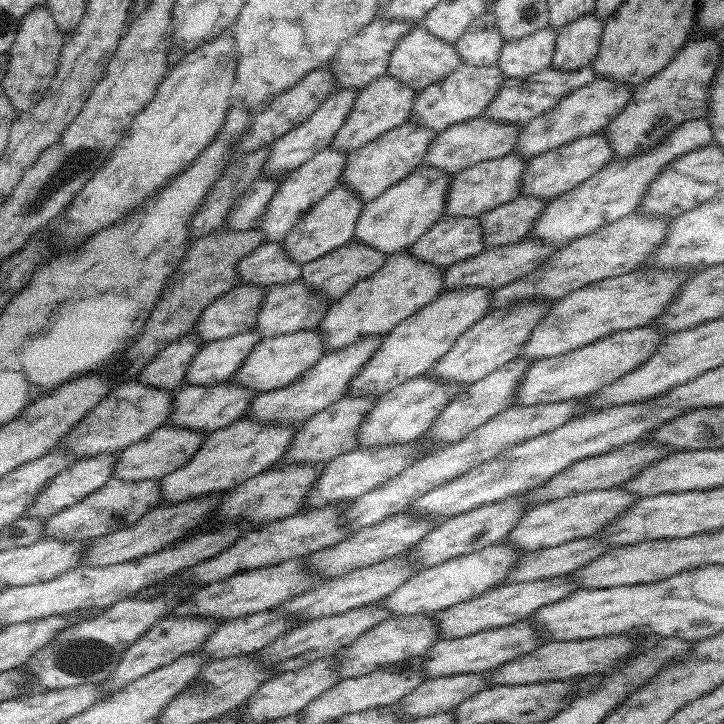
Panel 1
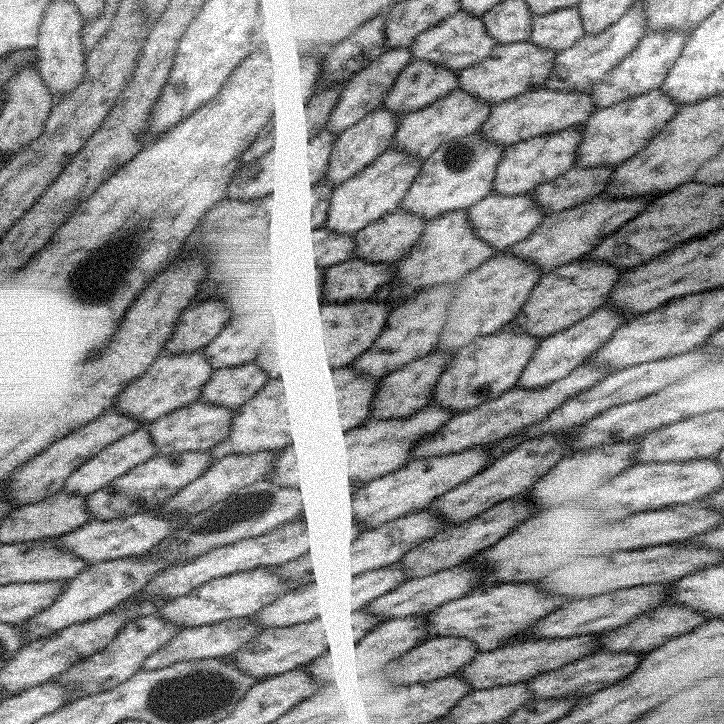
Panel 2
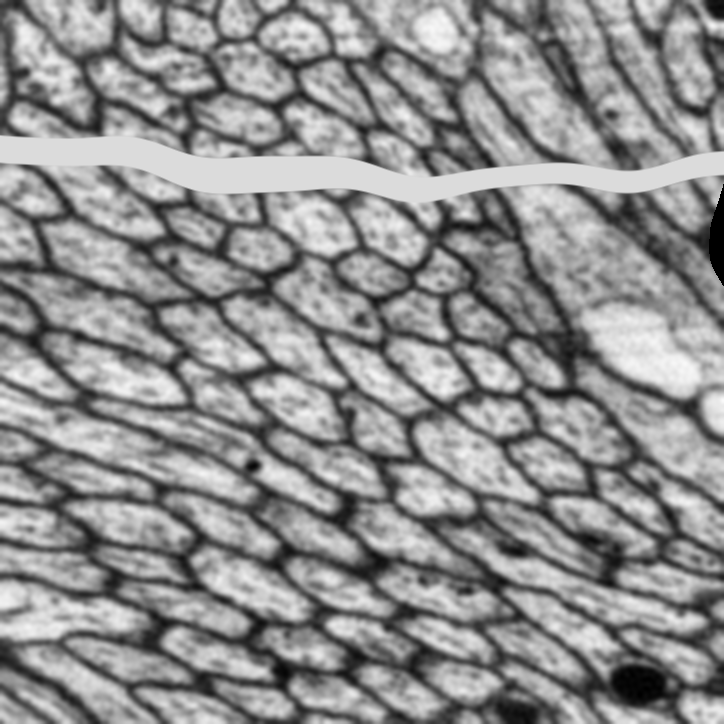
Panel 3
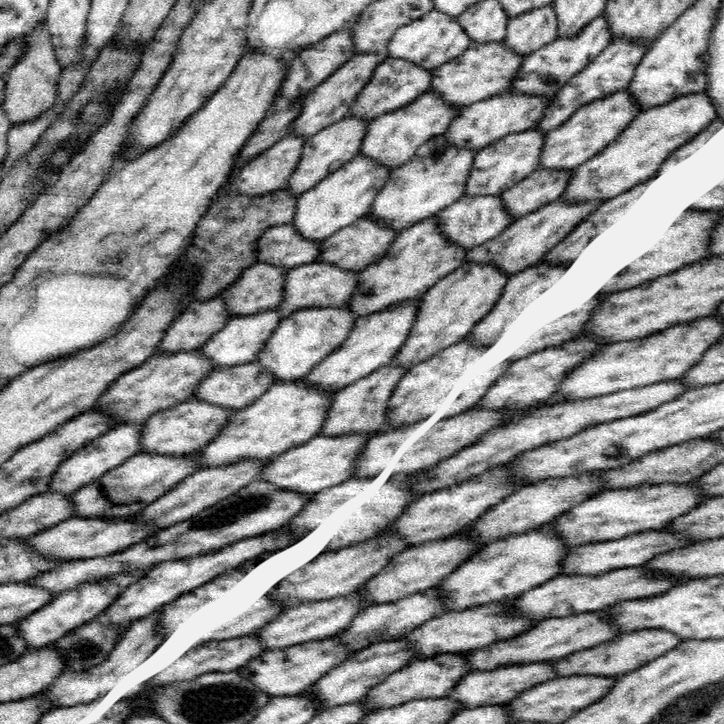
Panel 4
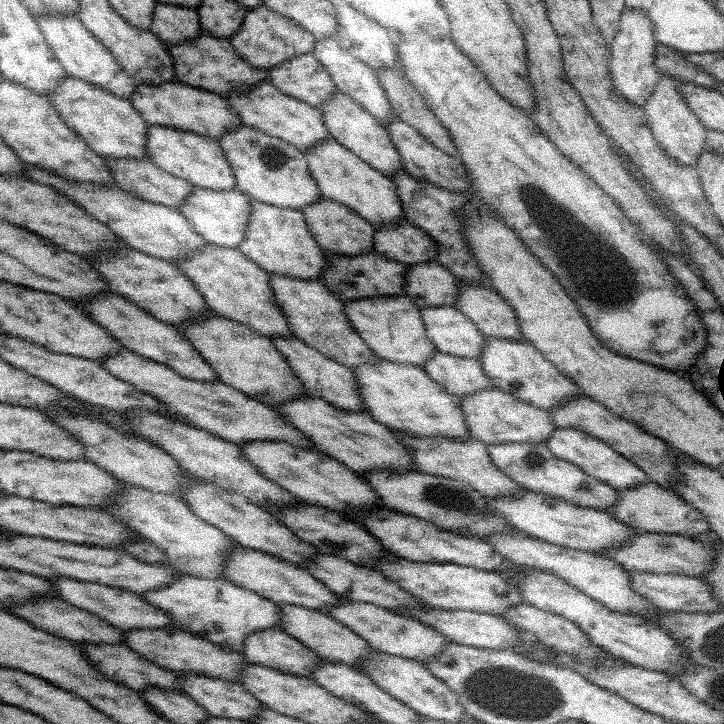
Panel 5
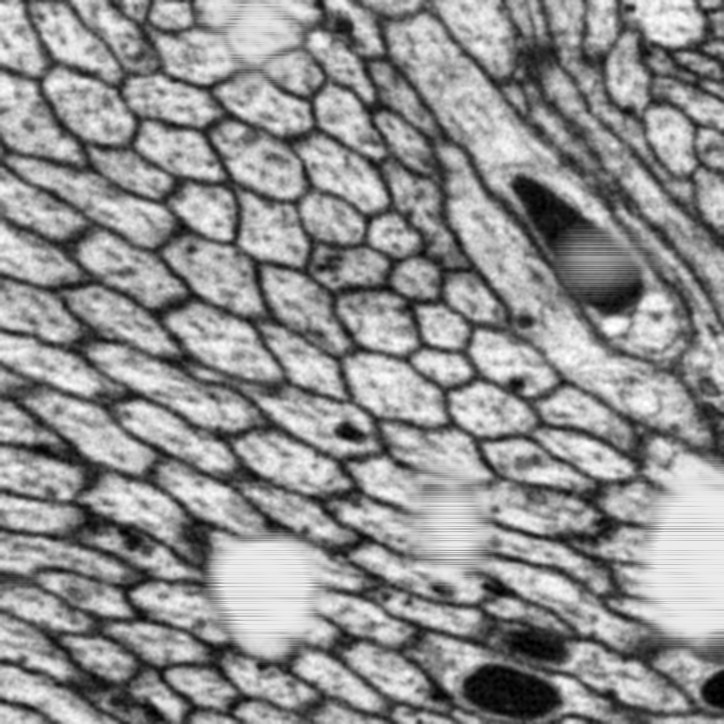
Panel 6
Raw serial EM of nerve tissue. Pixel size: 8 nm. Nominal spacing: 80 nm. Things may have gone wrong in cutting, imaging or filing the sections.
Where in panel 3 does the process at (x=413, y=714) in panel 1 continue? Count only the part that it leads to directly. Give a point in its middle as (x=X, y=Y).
(x=271, y=704)

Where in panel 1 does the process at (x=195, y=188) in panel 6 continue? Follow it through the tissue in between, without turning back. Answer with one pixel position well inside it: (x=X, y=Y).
(x=453, y=239)

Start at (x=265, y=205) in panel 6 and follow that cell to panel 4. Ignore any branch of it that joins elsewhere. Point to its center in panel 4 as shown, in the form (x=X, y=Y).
(x=419, y=257)

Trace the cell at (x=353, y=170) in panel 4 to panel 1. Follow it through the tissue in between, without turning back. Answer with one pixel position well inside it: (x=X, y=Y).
(x=329, y=224)

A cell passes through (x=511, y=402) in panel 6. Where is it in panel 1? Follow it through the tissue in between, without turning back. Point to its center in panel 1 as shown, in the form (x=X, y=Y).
(x=165, y=449)

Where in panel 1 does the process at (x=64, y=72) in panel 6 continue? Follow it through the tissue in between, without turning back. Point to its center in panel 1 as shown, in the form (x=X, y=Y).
(x=550, y=175)

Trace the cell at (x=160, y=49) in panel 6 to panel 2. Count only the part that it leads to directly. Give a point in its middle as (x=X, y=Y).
(x=511, y=70)

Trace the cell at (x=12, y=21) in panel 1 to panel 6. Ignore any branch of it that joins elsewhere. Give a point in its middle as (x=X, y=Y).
(x=667, y=14)

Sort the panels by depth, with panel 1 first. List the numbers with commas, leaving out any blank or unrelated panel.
1, 3, 4, 2, 5, 6

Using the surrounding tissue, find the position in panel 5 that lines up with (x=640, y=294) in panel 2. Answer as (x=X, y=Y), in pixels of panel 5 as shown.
(x=96, y=296)

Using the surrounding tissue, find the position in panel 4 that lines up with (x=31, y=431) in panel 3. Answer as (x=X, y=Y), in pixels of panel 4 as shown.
(x=705, y=427)

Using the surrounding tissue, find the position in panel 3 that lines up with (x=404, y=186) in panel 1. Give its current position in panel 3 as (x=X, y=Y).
(x=318, y=202)

